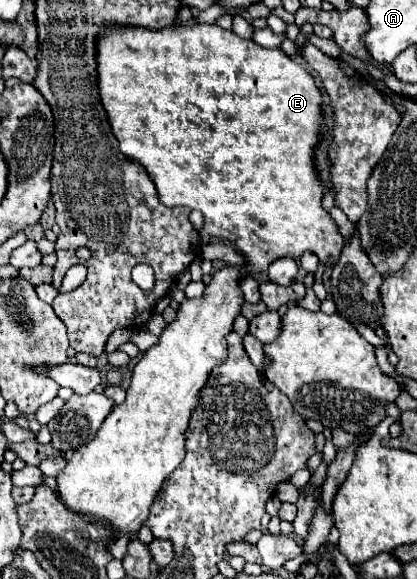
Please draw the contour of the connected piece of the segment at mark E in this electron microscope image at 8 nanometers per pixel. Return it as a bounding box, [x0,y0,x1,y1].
[95,23,343,271]

